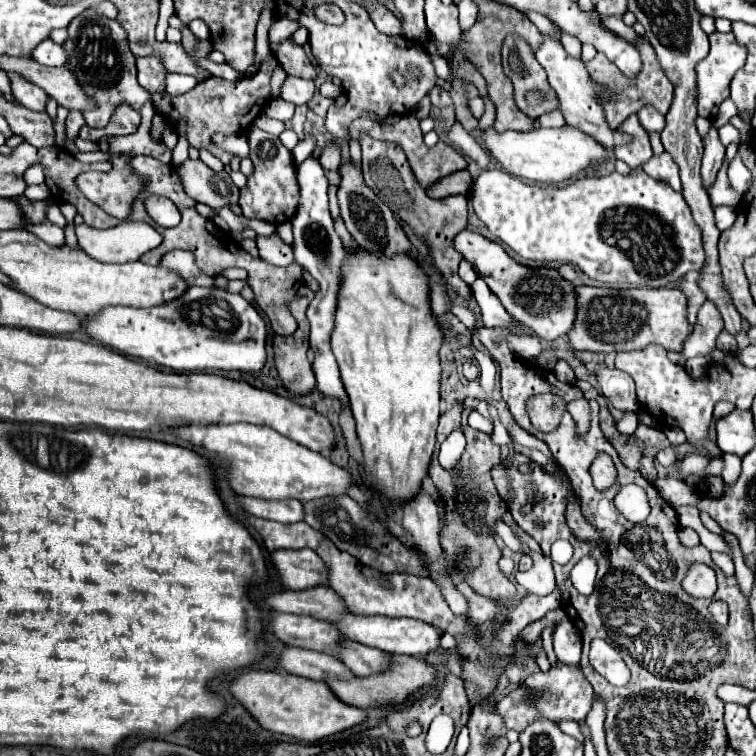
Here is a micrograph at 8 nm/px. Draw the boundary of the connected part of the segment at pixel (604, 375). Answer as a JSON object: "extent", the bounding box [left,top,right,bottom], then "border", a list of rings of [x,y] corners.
{"extent":[596,369,640,411],"border":[[[600,369],[596,373],[596,379],[600,383],[602,395],[608,397],[616,409],[620,411],[638,411],[640,405],[636,401],[636,389],[632,377],[628,373],[618,369]]]}

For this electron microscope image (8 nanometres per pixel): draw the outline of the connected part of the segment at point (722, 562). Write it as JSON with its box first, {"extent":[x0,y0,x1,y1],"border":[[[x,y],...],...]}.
{"extent":[712,553,734,577],"border":[[[712,553],[712,559],[724,571],[726,577],[734,575],[734,563],[732,563],[732,559],[728,555],[724,555],[724,553]]]}

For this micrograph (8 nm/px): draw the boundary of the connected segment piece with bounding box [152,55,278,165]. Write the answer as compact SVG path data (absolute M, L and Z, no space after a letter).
M268 57L268 61L264 61L260 65L260 71L252 77L242 77L238 83L230 83L226 79L220 79L220 77L208 77L204 81L200 81L194 89L190 89L188 93L184 95L176 95L176 97L168 97L164 95L162 101L158 101L158 93L152 95L152 101L154 101L154 107L156 111L170 119L170 125L172 125L172 105L174 105L174 115L176 115L176 121L174 121L174 129L176 133L184 133L190 147L196 147L196 149L208 149L212 155L216 155L224 165L230 165L232 161L232 153L216 147L212 143L212 135L214 133L226 133L226 135L232 135L232 133L240 133L244 131L248 125L254 123L272 97L272 89L270 89L270 79L272 79L272 73L274 69L278 67L278 61L276 57Z

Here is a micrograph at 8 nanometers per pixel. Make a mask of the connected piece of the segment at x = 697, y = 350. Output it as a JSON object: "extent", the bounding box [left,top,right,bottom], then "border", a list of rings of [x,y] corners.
{"extent":[678,301,720,367],"border":[[[706,301],[704,307],[698,311],[698,323],[696,323],[696,333],[692,333],[686,343],[684,343],[684,349],[682,349],[682,359],[678,361],[680,367],[684,367],[684,363],[696,355],[708,355],[714,351],[714,341],[720,333],[718,327],[720,325],[720,315],[716,311],[716,307]]]}

